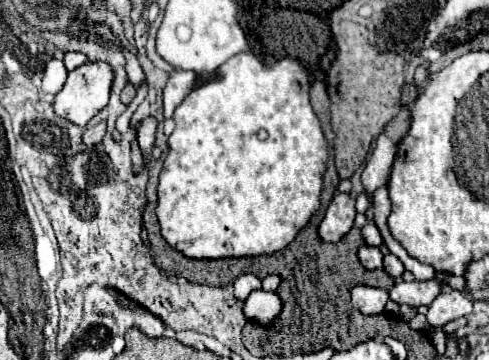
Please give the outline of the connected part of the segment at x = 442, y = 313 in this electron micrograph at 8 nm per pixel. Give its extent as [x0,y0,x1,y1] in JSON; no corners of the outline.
[427,290,473,326]

